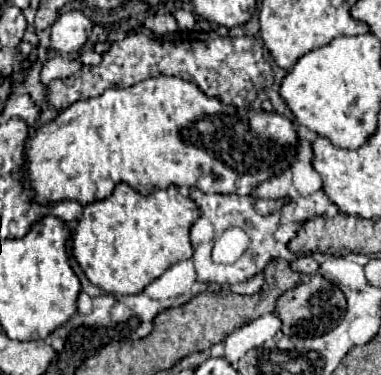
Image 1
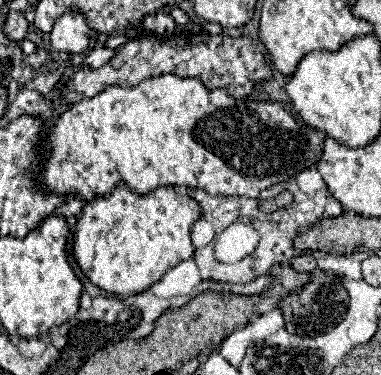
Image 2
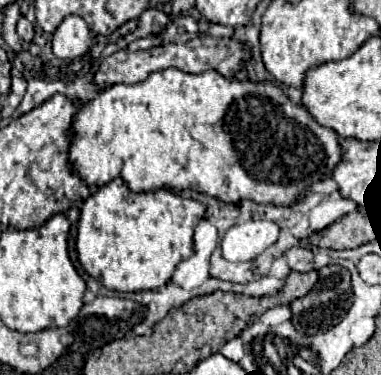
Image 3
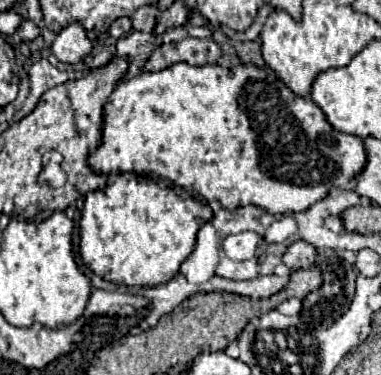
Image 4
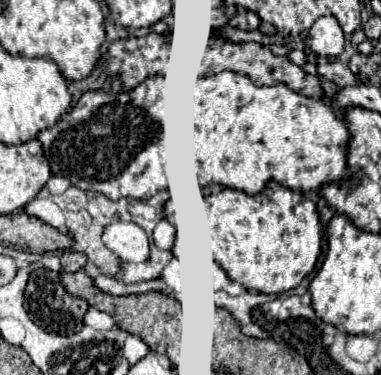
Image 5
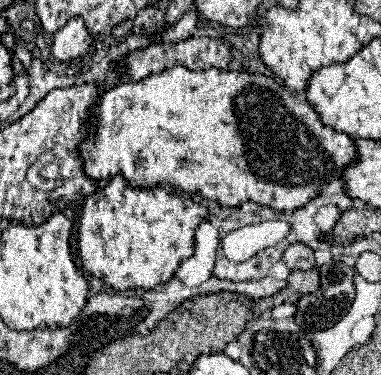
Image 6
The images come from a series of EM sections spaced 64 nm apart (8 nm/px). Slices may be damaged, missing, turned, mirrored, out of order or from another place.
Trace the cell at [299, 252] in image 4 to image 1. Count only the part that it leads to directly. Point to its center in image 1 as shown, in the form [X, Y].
[305, 264]

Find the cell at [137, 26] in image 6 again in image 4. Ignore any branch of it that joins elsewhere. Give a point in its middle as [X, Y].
[146, 19]

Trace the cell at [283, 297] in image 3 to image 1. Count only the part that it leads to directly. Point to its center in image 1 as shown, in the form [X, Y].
[205, 321]

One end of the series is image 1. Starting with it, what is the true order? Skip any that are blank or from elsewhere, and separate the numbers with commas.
1, 2, 5, 3, 6, 4

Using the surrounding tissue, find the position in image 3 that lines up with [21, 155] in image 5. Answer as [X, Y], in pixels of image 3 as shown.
[353, 155]

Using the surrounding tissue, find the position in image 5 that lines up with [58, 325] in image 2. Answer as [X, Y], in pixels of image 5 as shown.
[333, 325]

